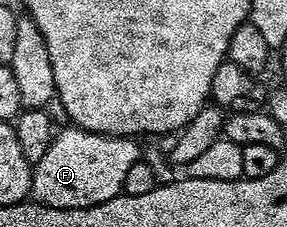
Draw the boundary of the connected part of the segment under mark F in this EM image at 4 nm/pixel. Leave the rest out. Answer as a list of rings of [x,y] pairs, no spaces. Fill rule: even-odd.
[[[76,128],[62,129],[33,171],[32,197],[53,210],[86,210],[122,197],[127,172],[143,158],[137,146],[132,138],[108,138]]]

